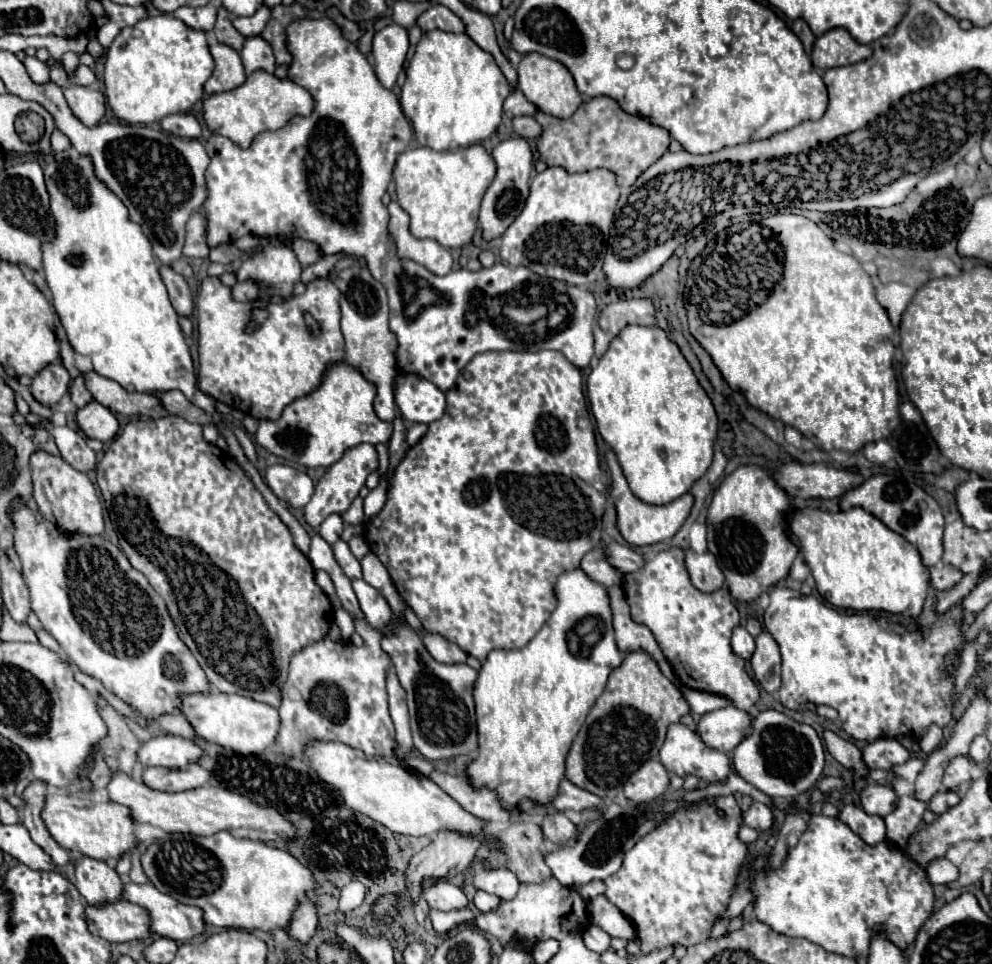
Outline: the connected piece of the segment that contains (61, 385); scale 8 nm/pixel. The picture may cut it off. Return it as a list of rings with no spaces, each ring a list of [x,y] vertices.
[[[50,364],[32,380],[30,390],[42,406],[54,406],[68,392],[68,384],[68,372],[60,364]]]

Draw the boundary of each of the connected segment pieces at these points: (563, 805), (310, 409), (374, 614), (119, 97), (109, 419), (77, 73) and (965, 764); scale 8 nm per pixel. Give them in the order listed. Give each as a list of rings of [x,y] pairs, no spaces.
[[[566,778],[560,782],[560,792],[552,800],[552,804],[560,812],[564,812],[564,810],[582,812],[582,810],[588,810],[588,808],[596,808],[596,810],[604,808],[604,800],[602,798],[598,798],[596,794],[590,794],[588,790],[582,790],[578,786],[574,786]]]
[[[340,362],[324,374],[324,382],[312,394],[294,400],[288,404],[278,420],[260,420],[256,442],[274,454],[296,460],[302,466],[332,466],[342,458],[350,446],[362,442],[386,444],[392,436],[392,424],[382,422],[374,408],[372,400],[376,396],[374,384],[370,384],[358,370]]]
[[[352,580],[352,588],[354,588],[356,596],[358,596],[360,608],[362,608],[364,616],[366,616],[368,624],[372,628],[382,630],[392,620],[392,612],[390,612],[388,602],[384,600],[384,596],[364,580]]]
[[[170,14],[144,18],[134,26],[126,26],[126,30],[122,30],[122,34],[118,34],[118,38],[114,38],[114,42],[108,48],[104,70],[106,104],[112,108],[114,116],[128,124],[160,122],[170,114],[188,112],[202,98],[202,86],[210,78],[212,70],[214,60],[208,52],[206,32],[192,30]]]
[[[96,400],[88,402],[76,412],[76,422],[88,438],[96,438],[102,442],[110,442],[118,432],[116,416]]]
[[[80,64],[80,66],[74,70],[74,74],[72,74],[72,76],[68,76],[68,80],[70,80],[70,82],[74,82],[74,84],[88,86],[88,84],[96,82],[96,76],[94,76],[94,72],[92,72],[88,66]]]
[[[958,756],[950,762],[950,766],[946,768],[944,772],[944,790],[958,790],[962,792],[970,782],[972,782],[972,776],[970,776],[970,768],[972,768],[972,762],[964,756]]]

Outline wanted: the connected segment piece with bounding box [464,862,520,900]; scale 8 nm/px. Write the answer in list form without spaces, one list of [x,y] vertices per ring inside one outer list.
[[[478,862],[470,864],[470,870],[464,874],[464,878],[478,890],[496,894],[500,900],[512,900],[520,886],[520,882],[510,870],[482,870]]]

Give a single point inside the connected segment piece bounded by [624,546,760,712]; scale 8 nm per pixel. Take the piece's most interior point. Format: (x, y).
(693, 630)

